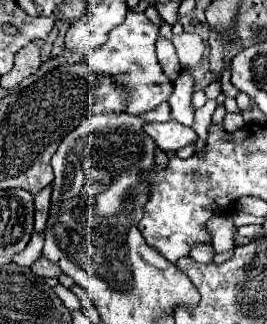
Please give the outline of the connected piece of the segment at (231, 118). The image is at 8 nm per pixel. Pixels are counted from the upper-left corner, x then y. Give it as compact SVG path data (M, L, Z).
M226 114L222 126L224 126L224 130L234 132L234 130L238 130L238 128L244 126L244 118L242 118L242 114Z

